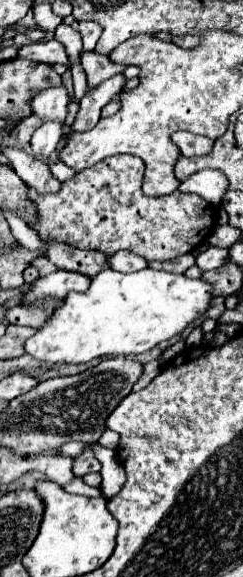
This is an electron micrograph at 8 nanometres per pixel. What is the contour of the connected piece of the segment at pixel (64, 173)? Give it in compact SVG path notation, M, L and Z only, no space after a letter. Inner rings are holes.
M53 162L53 164L49 164L49 170L51 170L51 174L53 174L59 182L65 182L65 180L73 178L73 174L75 174L75 170L69 170L69 166L65 166L63 162Z

